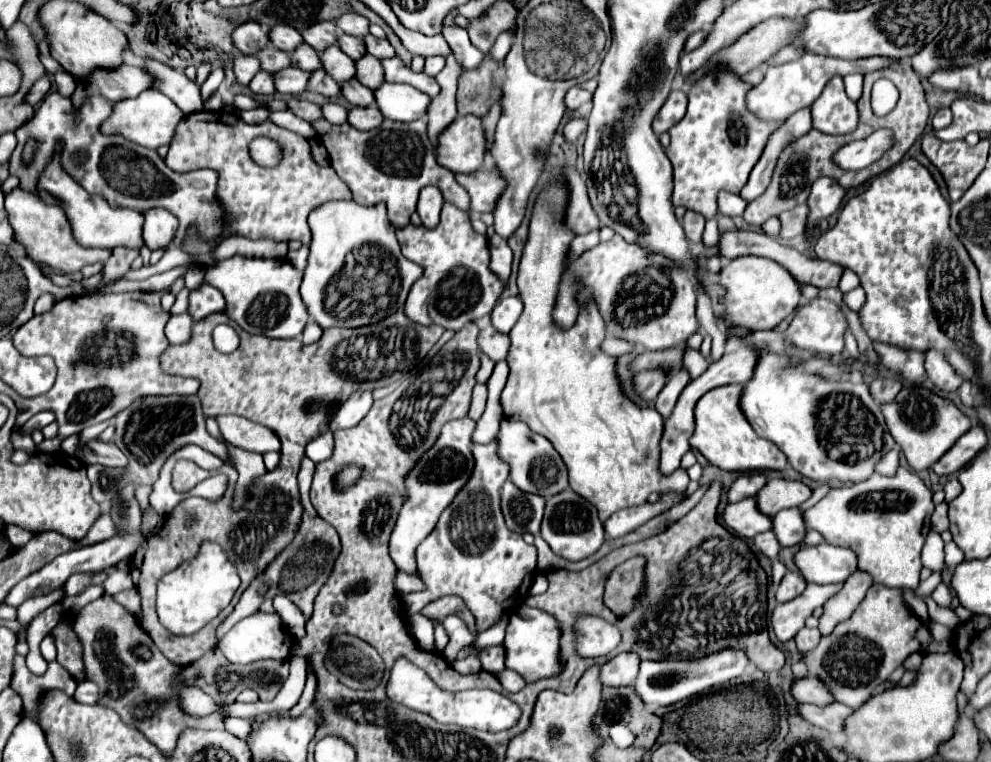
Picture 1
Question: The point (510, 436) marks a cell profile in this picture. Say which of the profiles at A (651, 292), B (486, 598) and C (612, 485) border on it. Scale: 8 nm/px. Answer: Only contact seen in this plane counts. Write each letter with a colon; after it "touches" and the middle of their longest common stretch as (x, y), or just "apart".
A: apart
B: touches (501, 457)
C: touches (547, 440)

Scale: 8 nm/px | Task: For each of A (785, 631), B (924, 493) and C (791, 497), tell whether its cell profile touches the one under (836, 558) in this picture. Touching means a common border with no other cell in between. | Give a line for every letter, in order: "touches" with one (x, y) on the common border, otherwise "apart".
A: touches (825, 584)
B: touches (845, 547)
C: apart

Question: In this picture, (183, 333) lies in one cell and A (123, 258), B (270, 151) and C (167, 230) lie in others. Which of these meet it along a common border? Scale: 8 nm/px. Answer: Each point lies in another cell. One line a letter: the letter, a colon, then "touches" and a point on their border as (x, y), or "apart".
A: apart
B: apart
C: apart

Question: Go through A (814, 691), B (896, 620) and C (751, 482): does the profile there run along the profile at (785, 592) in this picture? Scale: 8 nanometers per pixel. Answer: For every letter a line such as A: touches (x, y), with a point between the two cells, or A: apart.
A: apart
B: apart
C: apart

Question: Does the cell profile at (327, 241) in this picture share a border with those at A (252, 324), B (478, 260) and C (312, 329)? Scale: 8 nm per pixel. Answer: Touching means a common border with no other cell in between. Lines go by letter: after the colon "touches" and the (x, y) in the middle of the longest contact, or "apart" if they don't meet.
A: touches (301, 296)
B: touches (409, 260)
C: touches (315, 322)

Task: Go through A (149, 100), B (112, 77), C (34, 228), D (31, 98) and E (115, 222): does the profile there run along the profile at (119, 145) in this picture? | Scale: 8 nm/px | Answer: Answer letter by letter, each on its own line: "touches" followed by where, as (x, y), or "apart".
A: touches (122, 135)
B: touches (104, 96)
C: touches (38, 197)
D: touches (41, 101)
E: touches (80, 185)

